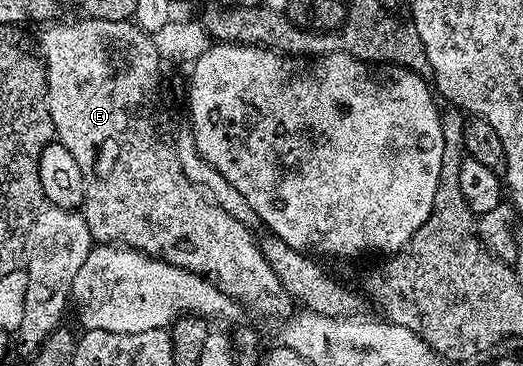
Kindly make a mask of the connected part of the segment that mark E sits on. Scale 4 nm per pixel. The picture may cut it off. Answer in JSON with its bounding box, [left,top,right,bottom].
[39,17,295,317]

